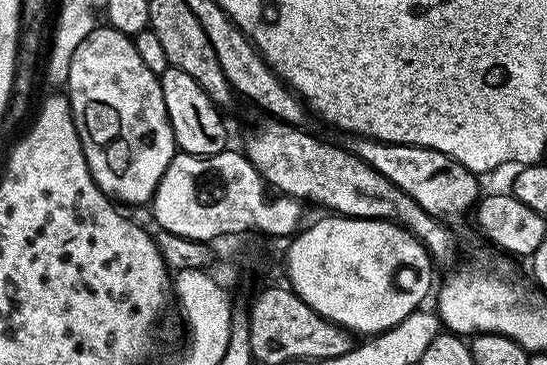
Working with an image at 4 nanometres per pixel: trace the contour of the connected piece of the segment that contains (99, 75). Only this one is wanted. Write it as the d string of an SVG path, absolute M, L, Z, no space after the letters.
M97 26L91 34L87 34L87 38L83 38L83 42L79 42L75 54L70 58L68 84L67 95L73 121L93 180L106 196L122 205L148 205L175 155L173 131L167 118L167 106L163 102L159 77L147 70L147 65L143 63L143 58L139 58L139 50L135 50L130 37L114 28Z

